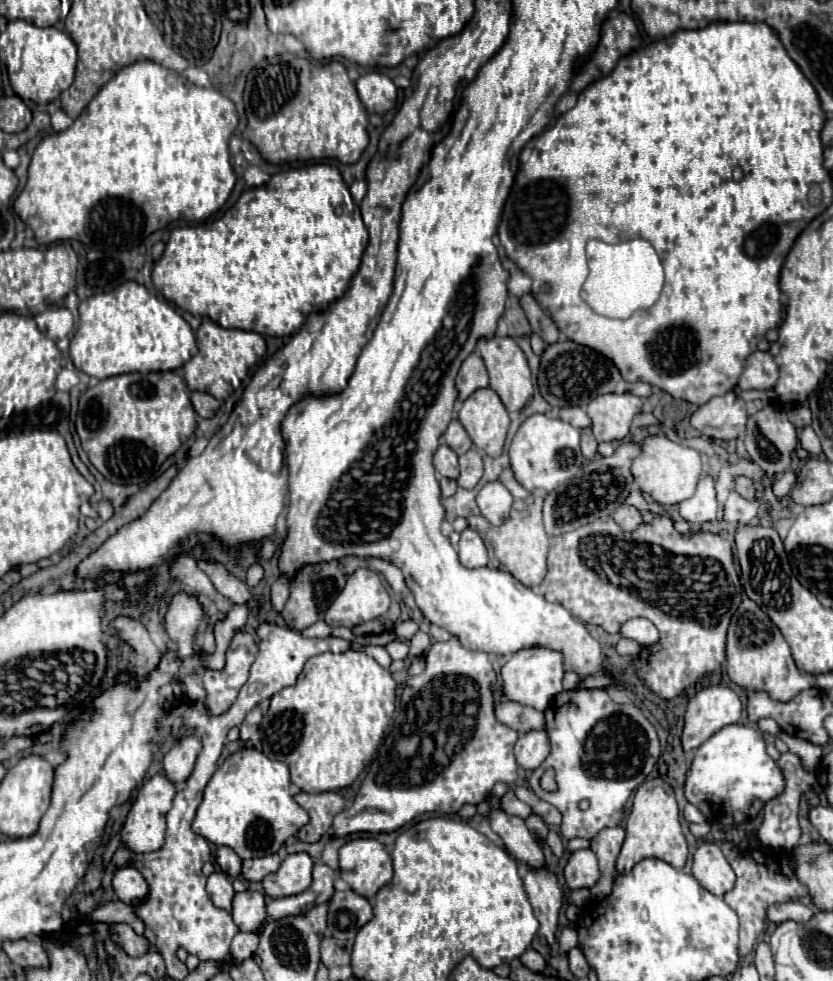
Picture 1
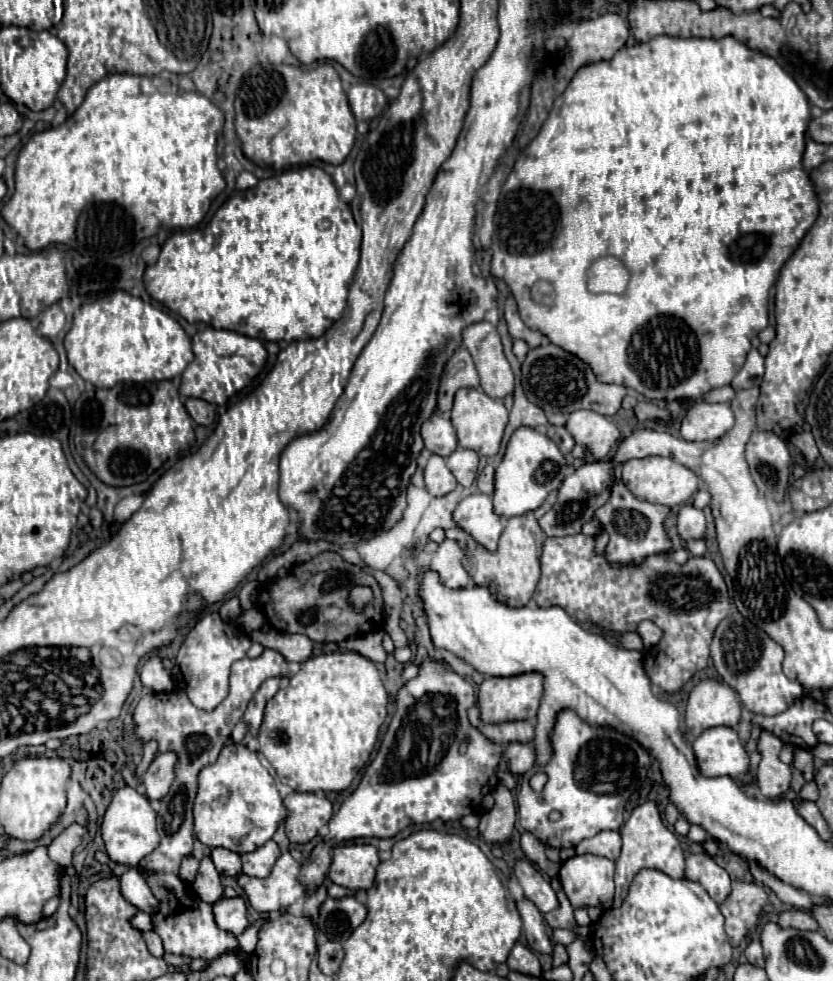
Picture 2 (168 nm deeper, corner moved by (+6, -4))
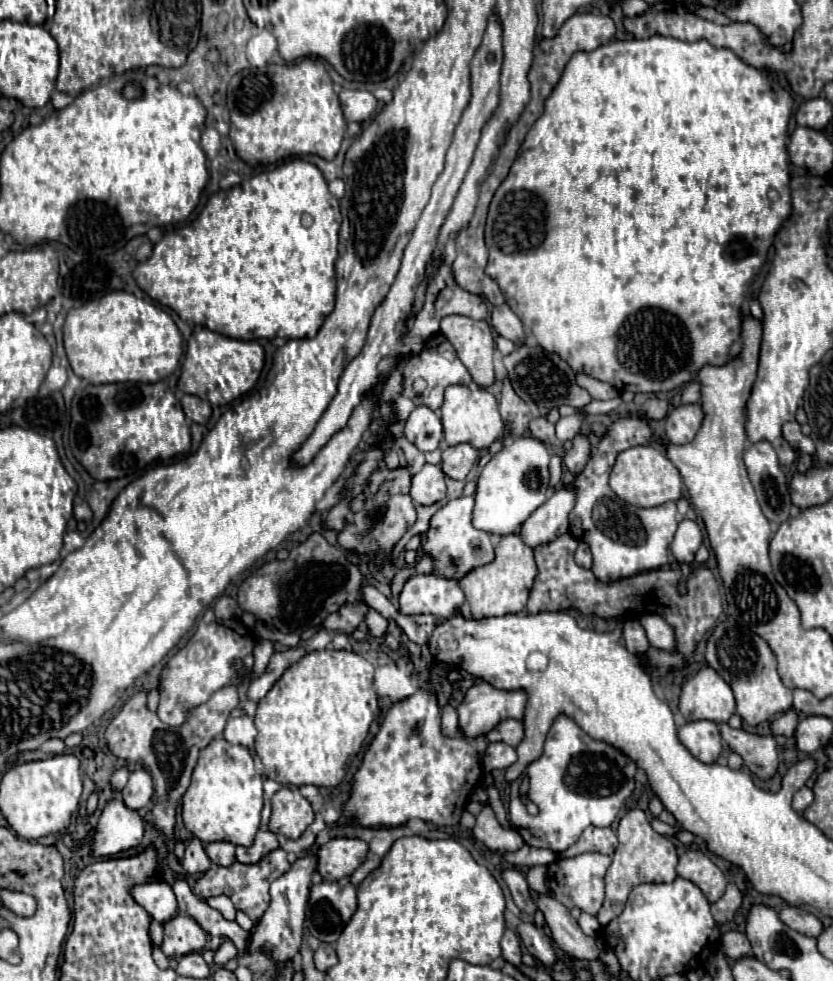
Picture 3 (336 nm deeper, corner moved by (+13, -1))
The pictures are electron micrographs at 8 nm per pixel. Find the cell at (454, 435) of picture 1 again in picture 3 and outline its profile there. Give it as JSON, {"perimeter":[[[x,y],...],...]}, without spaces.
{"perimeter":[[[416,406],[406,420],[404,436],[422,452],[436,450],[444,438],[442,422],[428,406]]]}

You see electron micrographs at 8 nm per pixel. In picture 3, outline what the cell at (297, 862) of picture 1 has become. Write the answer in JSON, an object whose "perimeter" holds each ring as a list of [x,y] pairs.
{"perimeter":[[[282,848],[270,852],[266,858],[262,858],[262,862],[256,862],[254,866],[246,866],[246,864],[240,864],[240,862],[234,862],[232,866],[218,866],[218,864],[212,864],[210,870],[198,880],[196,884],[196,894],[202,896],[202,898],[210,898],[210,896],[228,896],[234,906],[242,912],[246,912],[252,920],[258,920],[266,908],[270,906],[270,882],[276,880],[278,876],[282,876],[286,870],[290,868],[290,862],[286,858],[286,852]]]}

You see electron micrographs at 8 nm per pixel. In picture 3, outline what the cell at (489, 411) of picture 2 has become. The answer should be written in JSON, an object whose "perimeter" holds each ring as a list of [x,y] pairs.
{"perimeter":[[[448,386],[440,412],[442,412],[444,438],[452,446],[466,442],[466,444],[474,446],[476,450],[482,450],[482,448],[490,448],[490,444],[502,436],[504,422],[498,412],[498,402],[484,388],[472,390],[468,386]]]}

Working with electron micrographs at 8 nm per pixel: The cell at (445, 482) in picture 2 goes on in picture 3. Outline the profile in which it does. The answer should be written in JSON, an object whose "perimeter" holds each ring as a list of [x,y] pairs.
{"perimeter":[[[424,464],[424,468],[412,476],[410,496],[416,504],[424,504],[424,506],[446,498],[446,482],[440,466]]]}

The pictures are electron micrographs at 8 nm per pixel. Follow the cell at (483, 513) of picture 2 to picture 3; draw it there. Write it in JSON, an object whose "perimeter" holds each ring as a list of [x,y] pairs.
{"perimeter":[[[460,496],[448,500],[430,520],[430,530],[424,536],[422,548],[436,560],[436,572],[444,578],[460,580],[462,574],[470,572],[476,566],[484,566],[494,560],[494,546],[492,536],[484,530],[476,530],[472,526],[472,510],[474,510],[474,496]]]}

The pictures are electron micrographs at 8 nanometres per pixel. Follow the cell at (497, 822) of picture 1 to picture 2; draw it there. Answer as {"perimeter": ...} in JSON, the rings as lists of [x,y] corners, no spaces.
{"perimeter":[[[517,861],[513,867],[517,881],[521,883],[525,897],[537,905],[539,911],[553,911],[559,907],[557,895],[551,889],[545,875],[529,861]]]}

